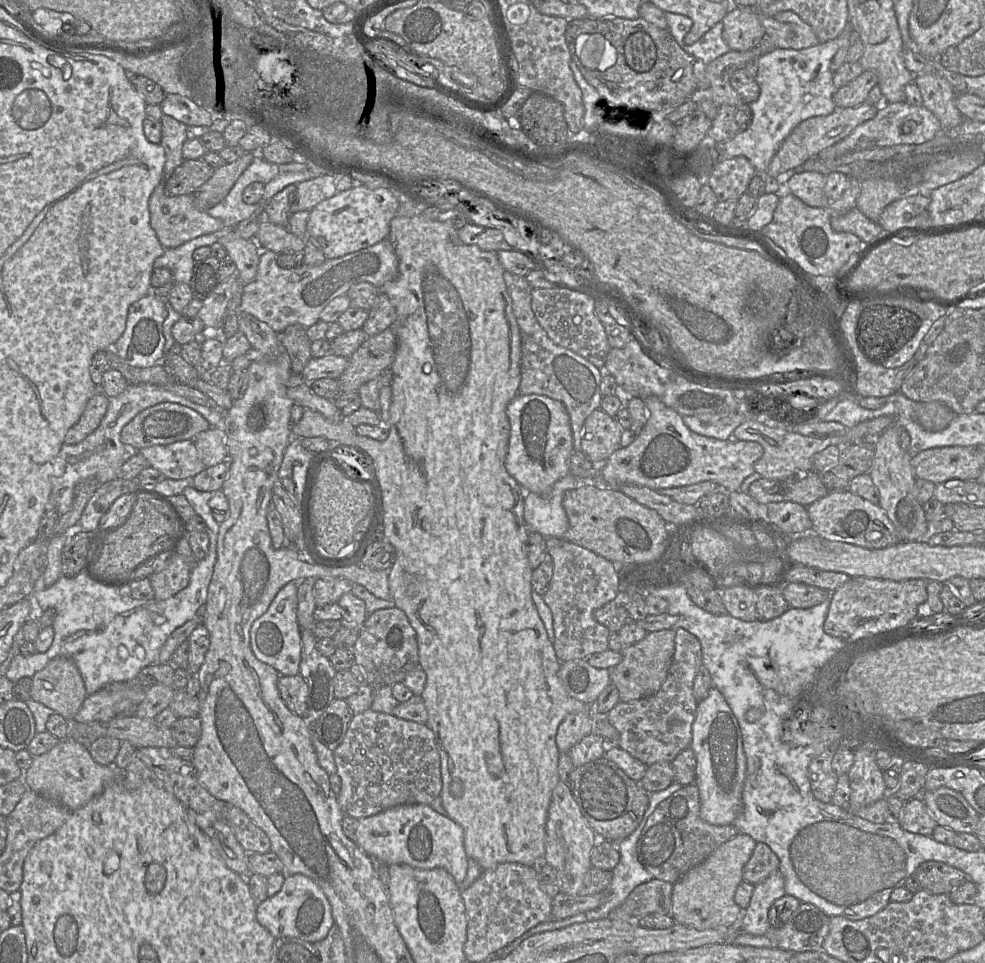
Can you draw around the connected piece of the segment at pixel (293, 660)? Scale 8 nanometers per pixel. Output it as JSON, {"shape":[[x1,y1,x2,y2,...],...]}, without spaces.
{"shape":[[291,581,276,594,267,611,254,621,250,645,258,660,272,666,280,676,299,674,301,661,301,629,297,620,297,590,300,582]]}

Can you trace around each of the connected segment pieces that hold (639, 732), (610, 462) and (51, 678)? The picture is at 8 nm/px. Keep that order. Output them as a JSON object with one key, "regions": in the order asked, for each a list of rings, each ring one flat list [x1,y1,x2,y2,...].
{"regions":[[[683,628,676,629,675,650,667,677,660,689,647,697,620,701,606,713,619,732,618,746,647,766,657,762,672,762,692,742,692,726,697,712,693,694,694,680,702,663,699,640]],[[660,397,643,399,648,408,648,420,642,432,626,447,620,447,600,465,600,478,605,484,632,483,653,490,696,484,702,481,715,482,726,492,739,491,743,481,755,472,754,463,764,453,763,447,755,441,738,439,719,440,691,431,673,408,665,405]],[[65,656,50,660,32,677,30,698,72,722,88,696,75,662]]]}

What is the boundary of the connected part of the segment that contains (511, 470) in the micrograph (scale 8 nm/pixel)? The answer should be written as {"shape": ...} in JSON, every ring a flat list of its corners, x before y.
{"shape":[[518,394,507,405,506,413,510,423,507,472,529,492,550,492,558,480,569,474,568,460,574,451,567,410,561,402,544,395]]}

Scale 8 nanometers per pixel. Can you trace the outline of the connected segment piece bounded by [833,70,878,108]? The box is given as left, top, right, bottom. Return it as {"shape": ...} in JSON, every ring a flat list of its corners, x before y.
{"shape":[[864,70,857,78,838,88,833,96,836,107,856,107,866,102,870,90,878,84,874,71]]}

